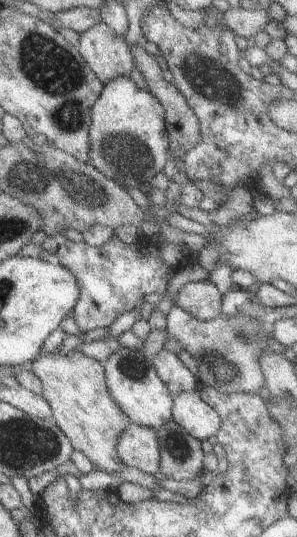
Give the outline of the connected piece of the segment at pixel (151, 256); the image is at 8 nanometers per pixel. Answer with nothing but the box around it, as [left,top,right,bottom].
[55,236,175,332]

